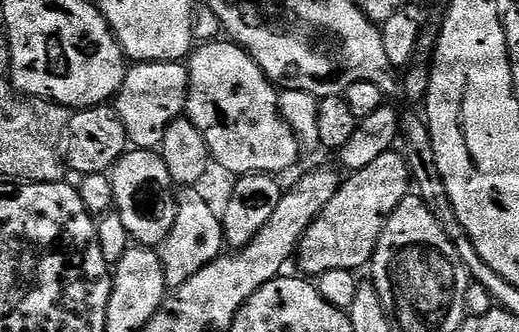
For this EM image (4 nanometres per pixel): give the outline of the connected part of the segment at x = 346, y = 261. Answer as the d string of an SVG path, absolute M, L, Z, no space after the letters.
M394 149L384 153L384 157L376 157L368 169L353 172L349 178L343 182L336 197L328 201L318 219L312 221L298 245L296 264L303 276L319 277L330 270L354 273L357 267L365 268L374 255L380 233L384 233L388 217L392 217L396 205L412 191L410 165L405 154L398 152L397 155Z

